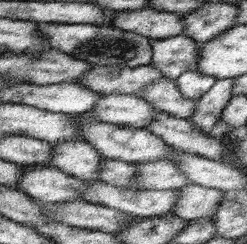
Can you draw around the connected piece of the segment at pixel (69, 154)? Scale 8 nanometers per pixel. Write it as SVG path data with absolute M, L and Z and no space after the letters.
M85 141L64 142L52 147L50 164L62 172L88 181L100 178L100 164L104 157Z

